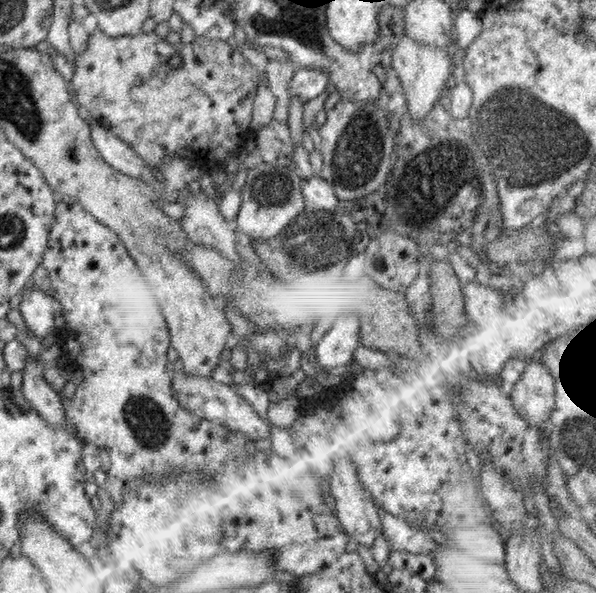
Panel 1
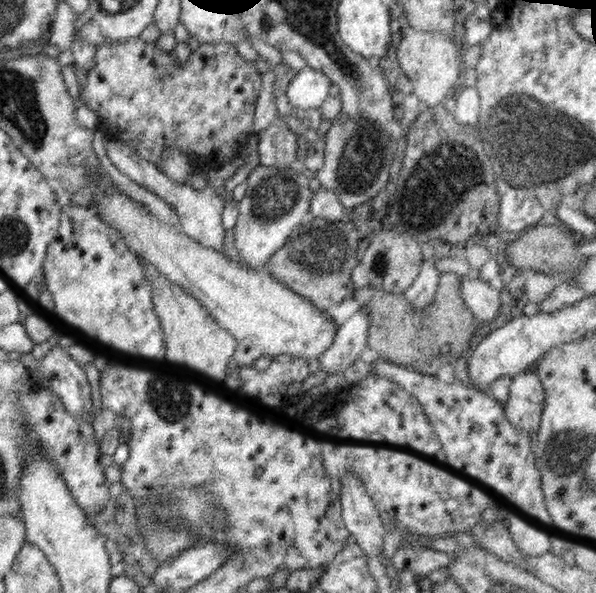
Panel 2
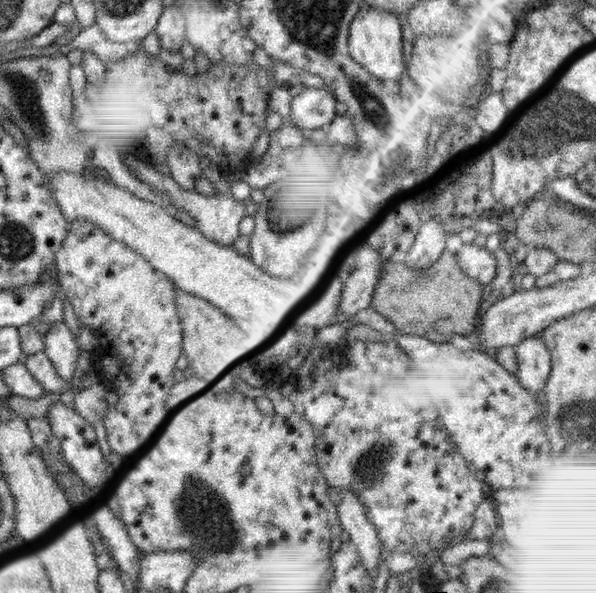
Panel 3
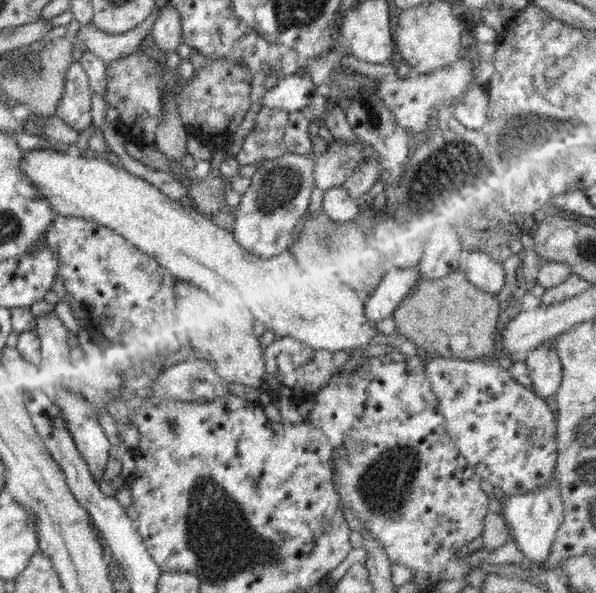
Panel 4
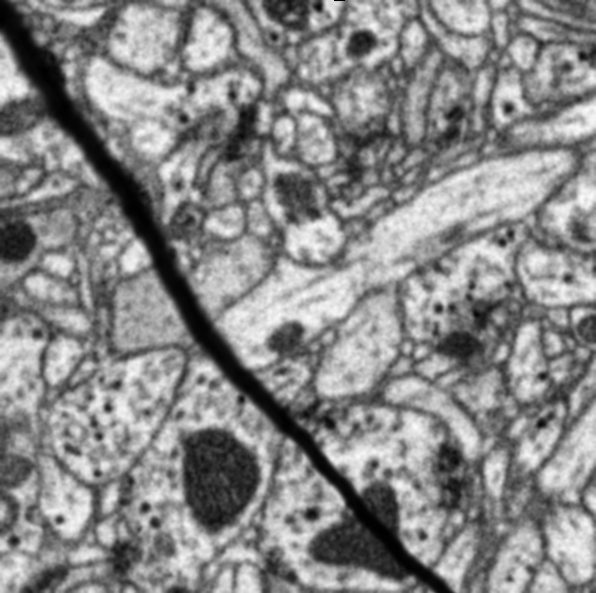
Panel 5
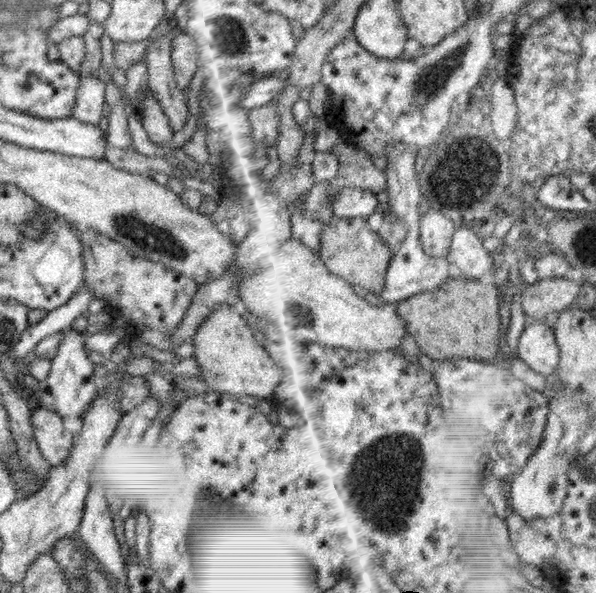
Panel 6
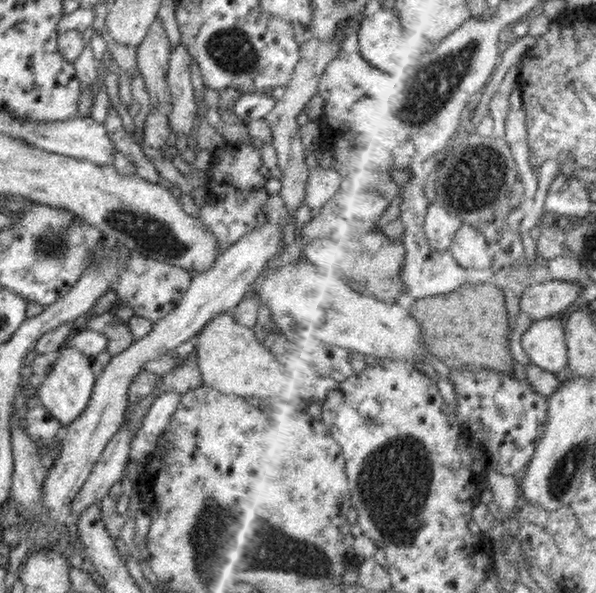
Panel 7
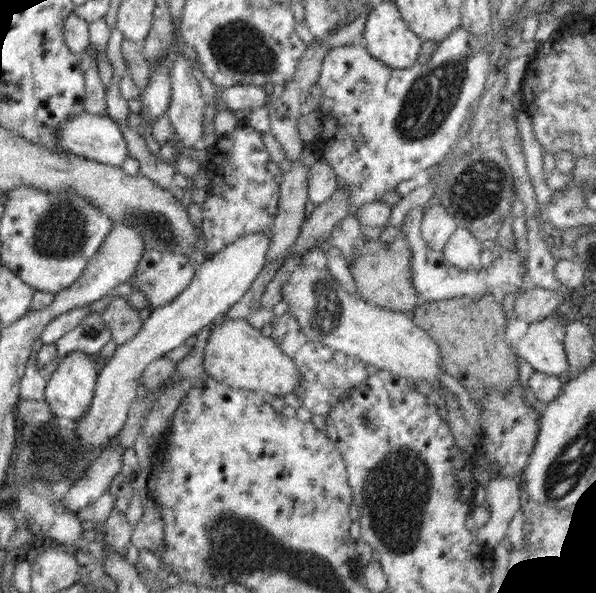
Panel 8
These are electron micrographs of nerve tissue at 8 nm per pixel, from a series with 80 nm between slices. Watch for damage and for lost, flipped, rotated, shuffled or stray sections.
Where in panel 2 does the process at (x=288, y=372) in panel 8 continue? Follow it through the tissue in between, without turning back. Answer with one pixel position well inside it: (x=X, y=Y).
(x=200, y=355)

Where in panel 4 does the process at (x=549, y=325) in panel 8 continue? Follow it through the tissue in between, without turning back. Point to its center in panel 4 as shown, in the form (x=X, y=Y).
(x=543, y=363)

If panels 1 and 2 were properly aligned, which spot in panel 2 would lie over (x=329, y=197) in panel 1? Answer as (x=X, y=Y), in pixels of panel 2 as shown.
(x=331, y=204)

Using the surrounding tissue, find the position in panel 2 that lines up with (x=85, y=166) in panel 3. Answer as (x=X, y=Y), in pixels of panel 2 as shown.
(x=79, y=160)

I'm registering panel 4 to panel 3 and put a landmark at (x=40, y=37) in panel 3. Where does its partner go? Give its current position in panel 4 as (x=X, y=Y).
(x=36, y=29)

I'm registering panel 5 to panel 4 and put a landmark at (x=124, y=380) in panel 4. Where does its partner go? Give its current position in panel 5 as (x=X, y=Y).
(x=470, y=389)

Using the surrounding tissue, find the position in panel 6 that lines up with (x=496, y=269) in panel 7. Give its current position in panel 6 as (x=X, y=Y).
(x=491, y=267)

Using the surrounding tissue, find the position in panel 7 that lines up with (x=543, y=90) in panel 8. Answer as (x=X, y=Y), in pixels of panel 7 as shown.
(x=545, y=84)

